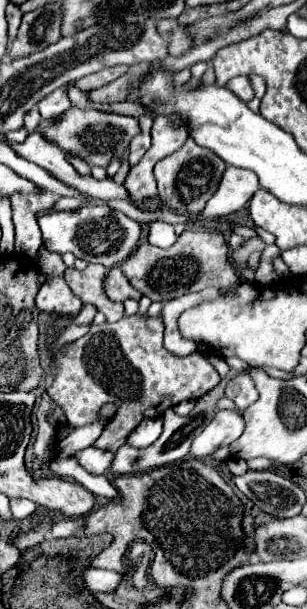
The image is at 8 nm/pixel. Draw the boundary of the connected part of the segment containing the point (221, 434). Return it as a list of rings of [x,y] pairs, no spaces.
[[[218,411],[210,425],[194,439],[190,447],[190,457],[204,459],[218,451],[220,447],[228,447],[236,441],[244,431],[244,419],[236,411]]]

